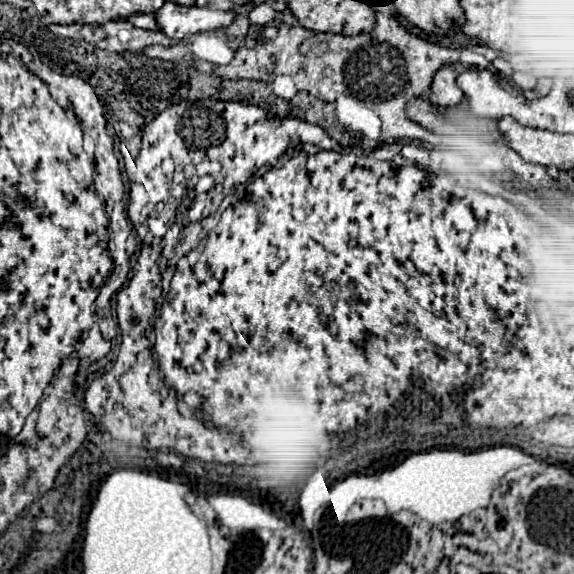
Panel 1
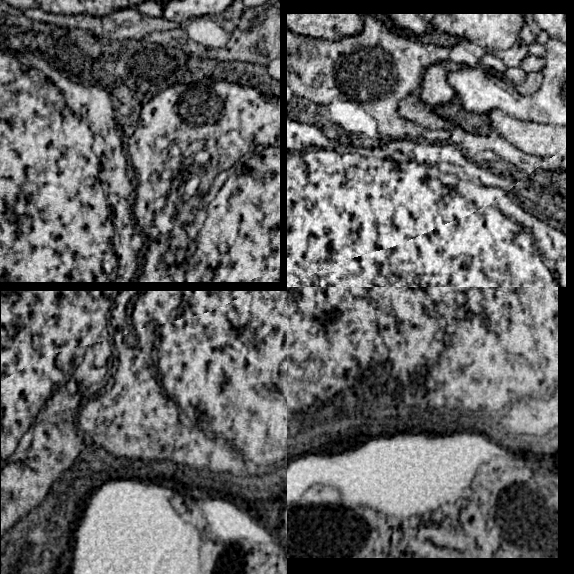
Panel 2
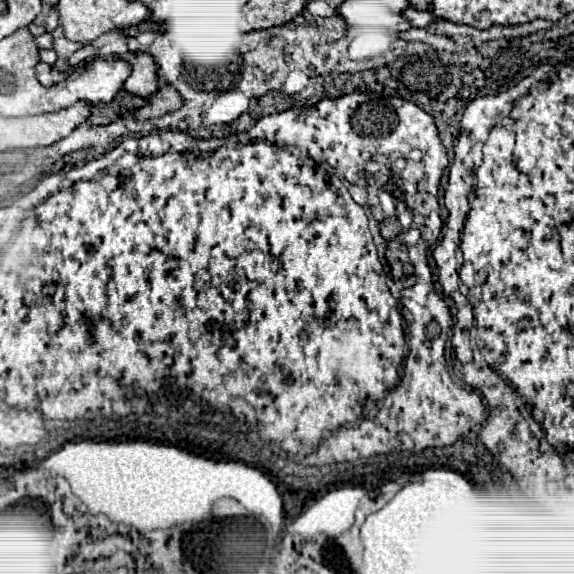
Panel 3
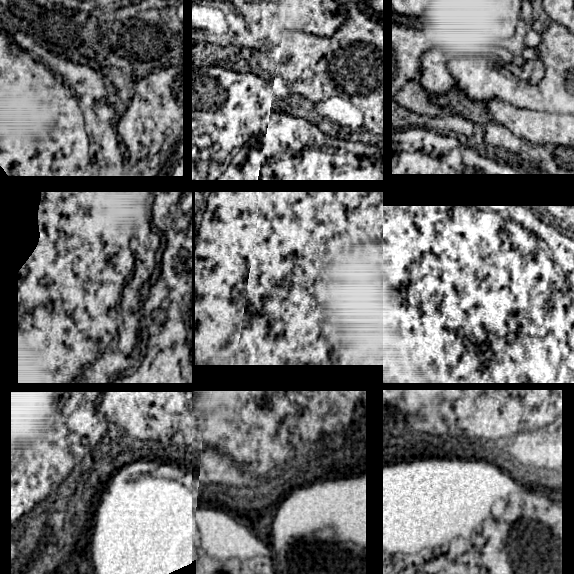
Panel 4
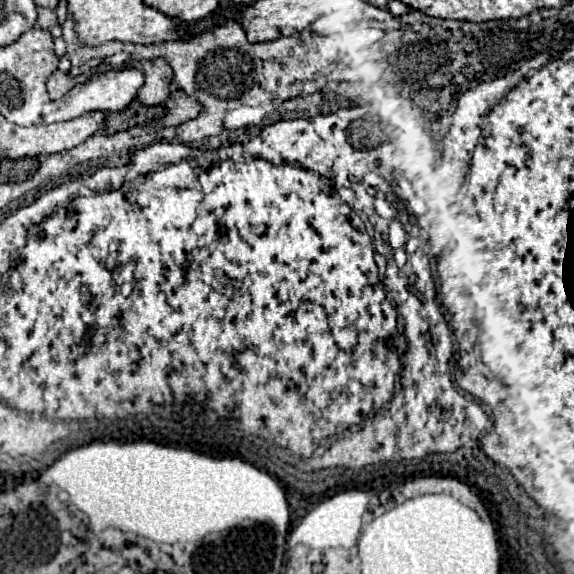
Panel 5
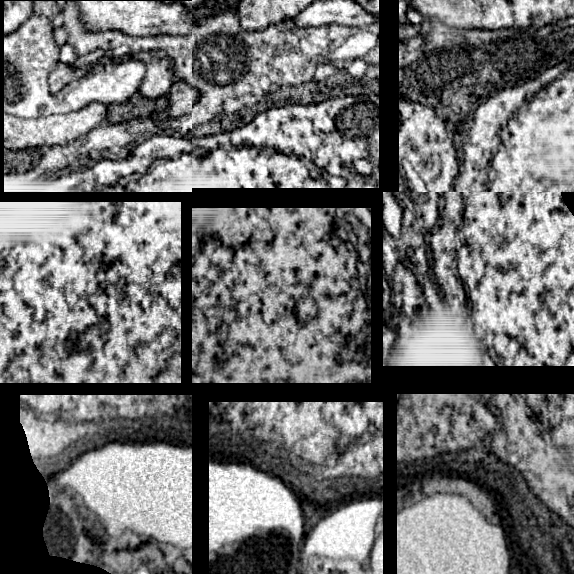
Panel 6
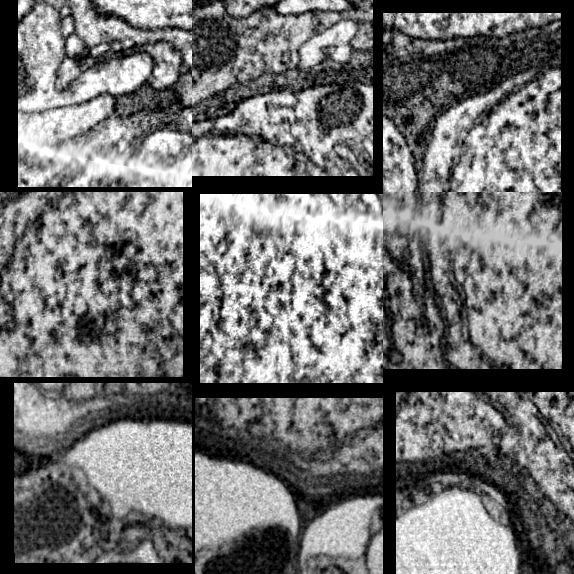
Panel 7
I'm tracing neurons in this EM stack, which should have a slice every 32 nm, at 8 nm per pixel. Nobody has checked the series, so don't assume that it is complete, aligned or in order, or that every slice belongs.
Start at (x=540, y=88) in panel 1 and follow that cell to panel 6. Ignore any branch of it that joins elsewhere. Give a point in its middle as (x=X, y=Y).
(x=62, y=75)

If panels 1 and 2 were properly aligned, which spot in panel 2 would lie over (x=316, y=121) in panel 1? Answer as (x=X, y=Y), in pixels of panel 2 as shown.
(x=312, y=122)

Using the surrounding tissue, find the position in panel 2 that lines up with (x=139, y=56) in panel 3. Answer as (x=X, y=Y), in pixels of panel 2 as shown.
(x=436, y=65)

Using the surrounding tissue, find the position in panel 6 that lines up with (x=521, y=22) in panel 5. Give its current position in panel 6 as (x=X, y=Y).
(x=541, y=31)

